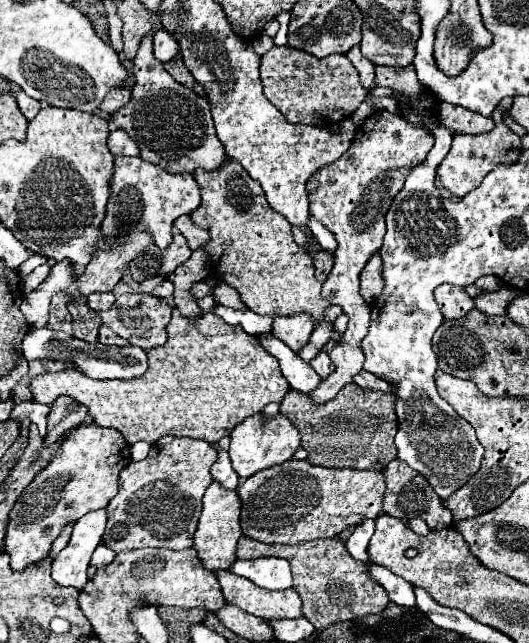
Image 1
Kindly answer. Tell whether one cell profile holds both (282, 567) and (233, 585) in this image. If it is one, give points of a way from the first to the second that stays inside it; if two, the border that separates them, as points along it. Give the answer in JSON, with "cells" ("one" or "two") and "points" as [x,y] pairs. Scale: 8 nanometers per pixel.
{"cells":"two","points":[[231,571],[234,574],[243,575],[244,578],[247,578],[247,581],[253,582],[256,586],[263,589],[280,591],[293,587]]}

